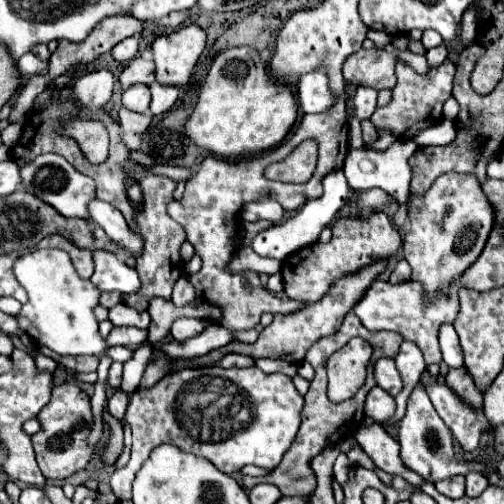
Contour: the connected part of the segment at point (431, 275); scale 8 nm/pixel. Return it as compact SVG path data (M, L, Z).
M444 173L434 181L430 191L422 199L416 197L410 199L408 215L412 225L410 231L404 235L402 249L406 261L412 265L412 281L420 283L428 297L436 297L442 289L460 279L464 271L480 257L488 233L492 229L492 207L488 207L488 199L484 197L480 185L476 183L476 177L462 173Z

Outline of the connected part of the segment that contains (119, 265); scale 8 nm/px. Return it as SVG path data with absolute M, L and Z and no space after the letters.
M104 249L94 251L94 275L90 281L100 291L122 291L132 293L140 289L140 279L132 267L128 267L120 255L108 253Z

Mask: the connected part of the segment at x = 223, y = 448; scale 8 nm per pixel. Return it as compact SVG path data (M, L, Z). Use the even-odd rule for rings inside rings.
M198 367L198 369L184 369L176 371L164 379L160 379L154 387L146 391L136 391L130 399L126 421L132 427L132 455L126 467L116 469L112 475L112 491L118 497L118 501L130 501L132 499L132 483L136 477L136 471L142 467L142 463L148 459L148 455L162 443L170 443L186 453L194 453L198 457L208 459L214 467L218 467L222 473L240 471L244 465L256 465L264 469L274 469L282 455L290 449L302 421L302 407L304 397L296 391L292 379L282 373L264 373L258 367L248 369L222 369L222 367Z

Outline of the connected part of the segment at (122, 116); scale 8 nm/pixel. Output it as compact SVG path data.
M120 109L118 113L118 123L124 131L130 131L130 133L144 133L148 129L152 121L152 115L144 115L144 113L136 113L136 111L130 111L130 109Z

